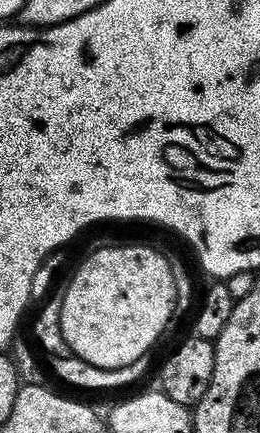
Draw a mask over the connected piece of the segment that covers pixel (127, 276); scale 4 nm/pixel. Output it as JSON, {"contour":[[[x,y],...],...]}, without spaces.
{"contour":[[[130,243],[127,247],[102,247],[94,251],[74,271],[70,284],[62,291],[62,308],[60,309],[60,329],[64,333],[64,341],[68,341],[70,355],[75,359],[82,359],[88,365],[100,369],[120,369],[124,365],[132,365],[132,361],[143,358],[146,350],[161,337],[170,323],[170,318],[176,315],[174,302],[176,301],[176,281],[172,277],[170,259],[162,256],[154,247],[141,247],[138,243]]]}

